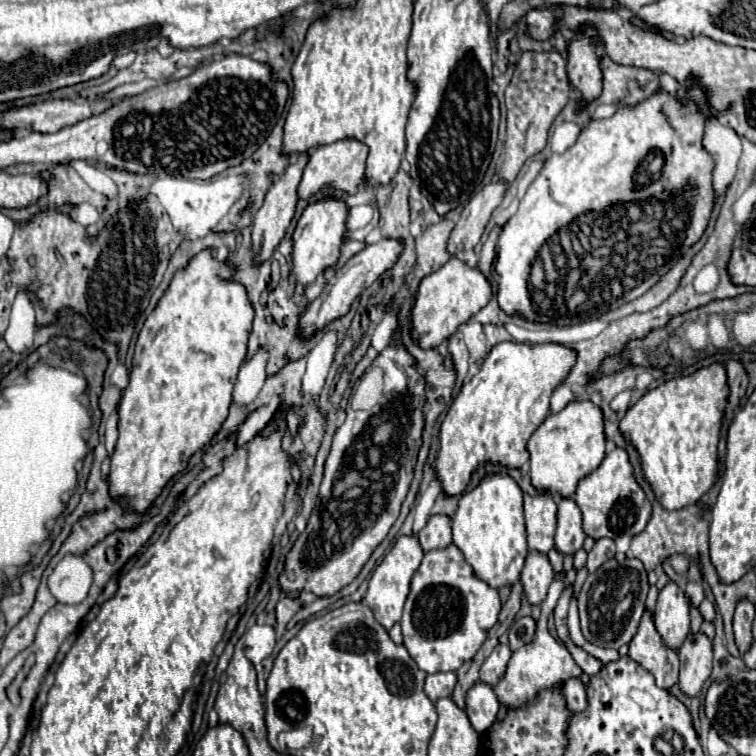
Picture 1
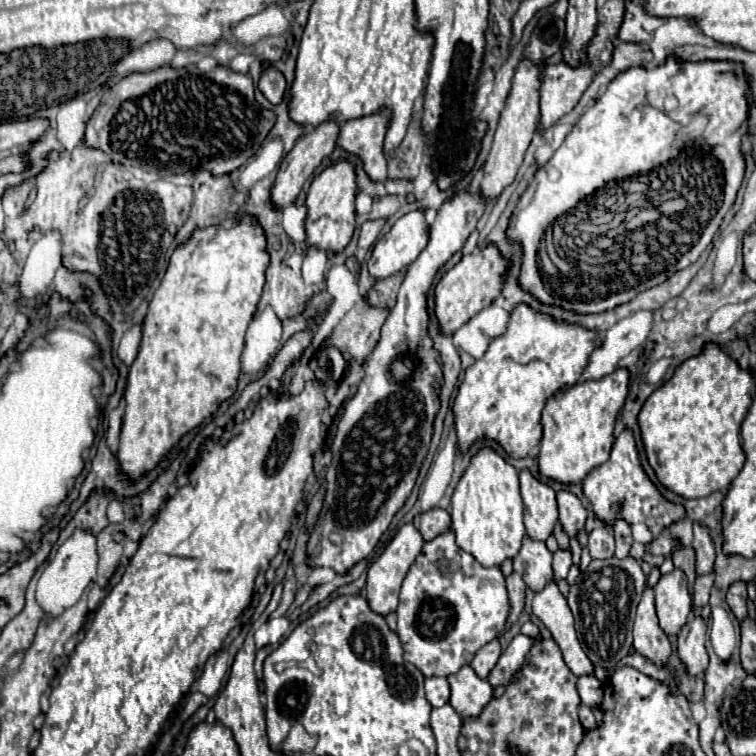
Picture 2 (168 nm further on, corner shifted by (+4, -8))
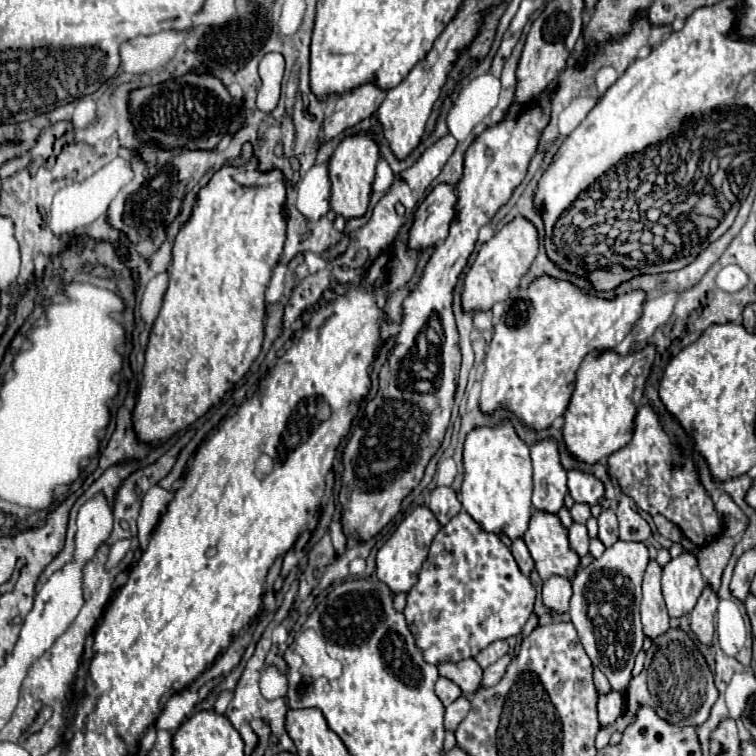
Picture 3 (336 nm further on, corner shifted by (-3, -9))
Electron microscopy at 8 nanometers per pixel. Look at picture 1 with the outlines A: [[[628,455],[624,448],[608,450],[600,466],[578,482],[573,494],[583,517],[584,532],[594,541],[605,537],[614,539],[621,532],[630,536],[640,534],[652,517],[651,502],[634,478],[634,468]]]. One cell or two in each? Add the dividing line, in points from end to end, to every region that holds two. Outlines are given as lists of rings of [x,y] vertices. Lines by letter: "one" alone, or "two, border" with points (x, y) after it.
A: one

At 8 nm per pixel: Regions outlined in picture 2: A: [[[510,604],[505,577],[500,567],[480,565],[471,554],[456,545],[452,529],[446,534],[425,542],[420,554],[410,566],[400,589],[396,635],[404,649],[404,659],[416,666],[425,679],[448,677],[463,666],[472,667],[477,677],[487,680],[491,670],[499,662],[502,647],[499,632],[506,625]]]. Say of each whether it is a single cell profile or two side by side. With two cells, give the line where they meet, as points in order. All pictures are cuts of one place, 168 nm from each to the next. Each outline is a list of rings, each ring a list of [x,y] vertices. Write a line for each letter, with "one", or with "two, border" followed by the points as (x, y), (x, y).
A: two, border (497, 638), (488, 641), (473, 656), (469, 664)

